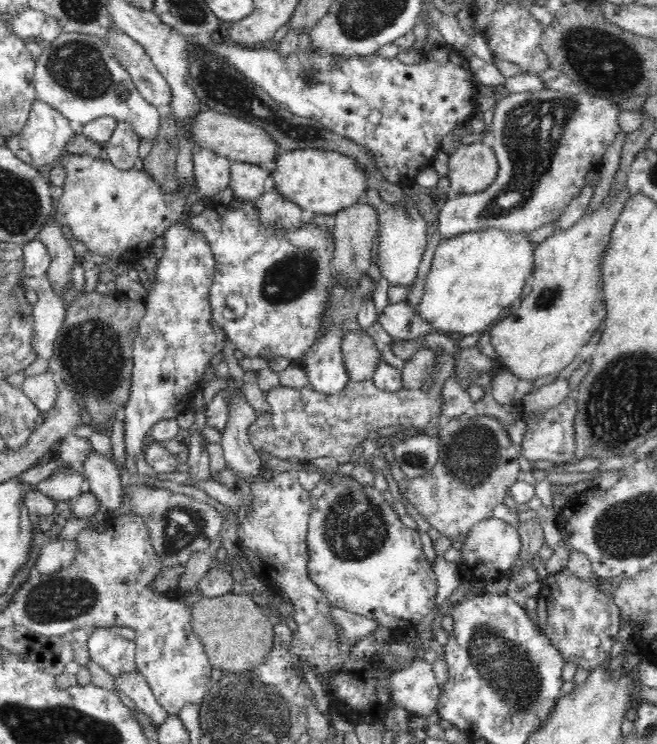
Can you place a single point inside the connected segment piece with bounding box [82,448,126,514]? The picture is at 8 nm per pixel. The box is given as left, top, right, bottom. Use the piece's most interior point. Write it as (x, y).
(101, 472)

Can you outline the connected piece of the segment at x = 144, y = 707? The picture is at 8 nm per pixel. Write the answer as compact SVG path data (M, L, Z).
M138 670L117 676L114 678L114 684L118 689L123 690L126 696L129 696L138 710L147 715L152 726L158 728L166 720L169 712L158 704L148 681Z

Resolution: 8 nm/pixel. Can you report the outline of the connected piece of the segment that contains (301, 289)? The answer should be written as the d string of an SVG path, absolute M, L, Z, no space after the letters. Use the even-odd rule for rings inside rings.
M243 201L237 210L229 206L219 206L213 202L205 204L204 210L197 215L190 215L184 223L192 231L200 231L206 243L210 245L215 257L216 268L212 282L208 284L208 300L210 303L213 322L224 329L226 338L246 358L264 358L267 361L284 357L289 360L298 360L306 348L312 346L316 332L320 328L320 318L328 302L328 290L334 284L332 252L334 246L328 246L328 235L320 231L316 225L306 223L295 231L280 232L274 227L266 227L258 221L256 207L252 201ZM230 294L238 294L246 301L244 315L238 319L225 318L224 309Z

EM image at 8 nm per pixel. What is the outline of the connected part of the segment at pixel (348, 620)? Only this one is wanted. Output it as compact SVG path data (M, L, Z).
M329 606L329 616L332 621L342 628L341 635L348 641L348 645L354 646L363 638L370 635L371 632L378 629L376 621L364 616L356 615L354 612L348 612L342 608Z

